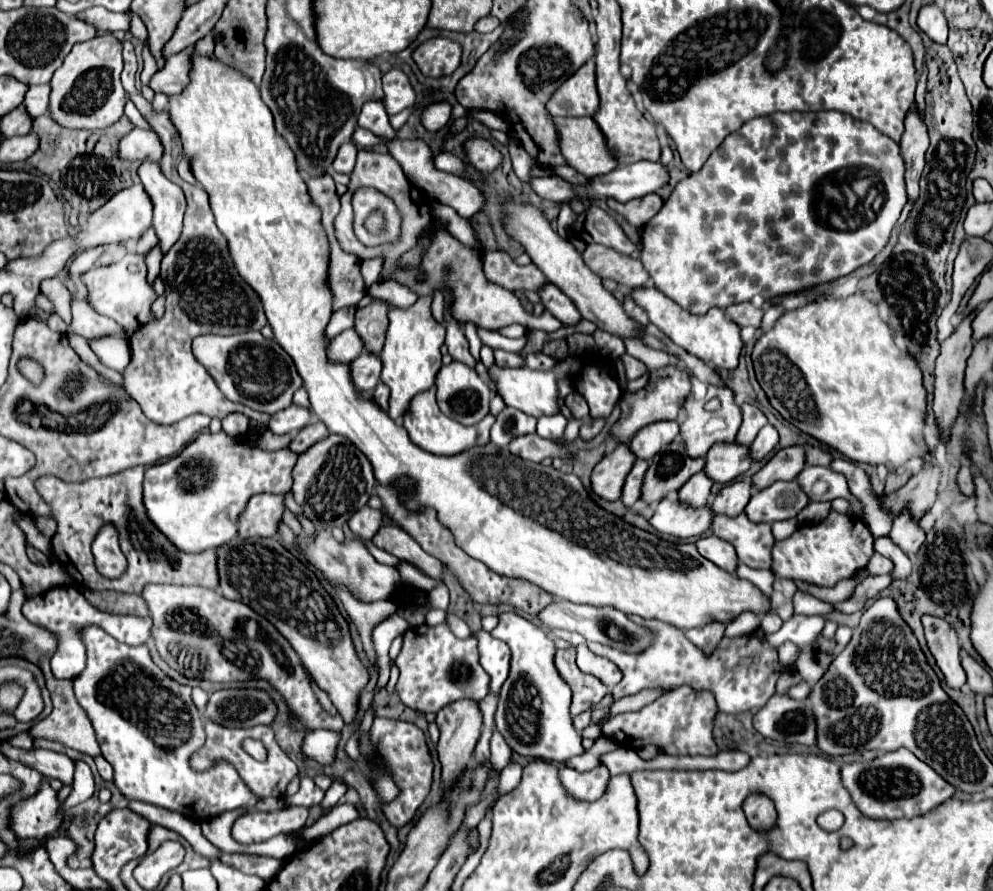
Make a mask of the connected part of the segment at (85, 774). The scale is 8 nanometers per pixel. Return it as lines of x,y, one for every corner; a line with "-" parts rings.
76,760
74,764
76,764
76,772
74,772
72,794
64,802
64,810
88,800
94,794
94,778
92,778
92,772
90,772
88,764
84,764
82,760

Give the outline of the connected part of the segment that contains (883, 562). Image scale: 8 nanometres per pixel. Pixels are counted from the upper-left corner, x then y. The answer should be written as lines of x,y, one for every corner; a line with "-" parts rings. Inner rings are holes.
874,554
874,556
870,558
868,566
866,566
866,570
868,570
870,574
886,574
886,576
890,576
890,570
892,570
892,568
894,568
892,562
890,562
888,558
880,556
880,554

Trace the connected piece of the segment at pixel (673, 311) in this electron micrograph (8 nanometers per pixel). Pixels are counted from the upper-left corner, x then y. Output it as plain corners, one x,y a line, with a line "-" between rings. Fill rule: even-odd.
654,284
628,290
628,294
640,308
644,308
650,322
654,326
658,326
670,340
674,340
674,344
682,346
688,354
698,356
706,364
712,362
716,368
732,370
732,368
738,366
738,356
740,356
740,350
742,350
740,328
732,320
726,318
722,308
710,308
708,314
692,316
686,310
682,310
676,302
666,298

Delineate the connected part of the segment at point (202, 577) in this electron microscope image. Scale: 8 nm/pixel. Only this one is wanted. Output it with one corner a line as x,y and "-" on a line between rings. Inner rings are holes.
136,466
114,476
90,478
84,482
62,482
54,476
42,476
34,484
44,502
52,508
58,522
58,530
52,536
52,550
76,576
76,582
90,590
118,590
126,594
142,594
148,584
196,584
218,590
218,554
216,550
204,550
200,554
186,554
178,550
156,526
150,522
142,502
144,466
-
112,524
120,534
120,548
128,558
128,570
118,580
108,580
94,568
94,556
90,546
98,530

